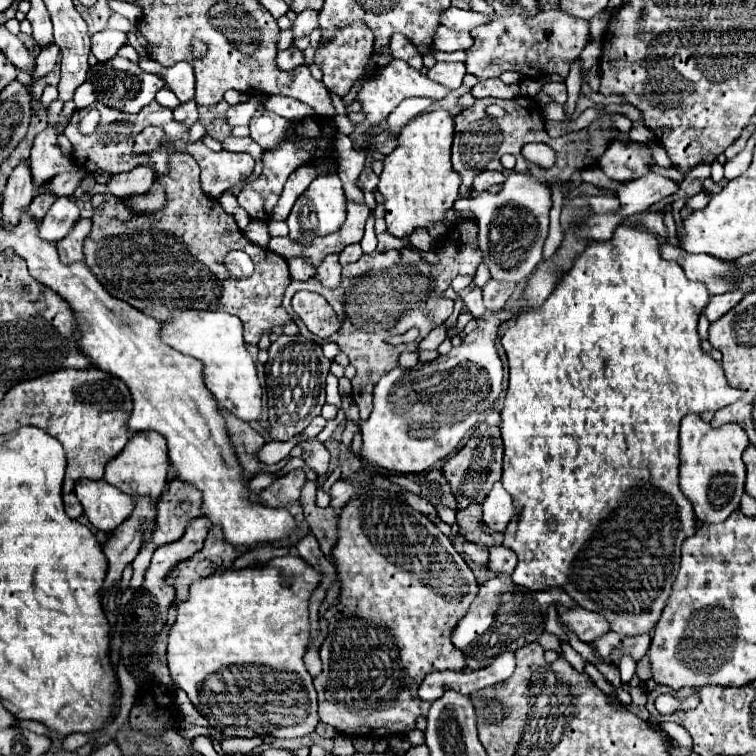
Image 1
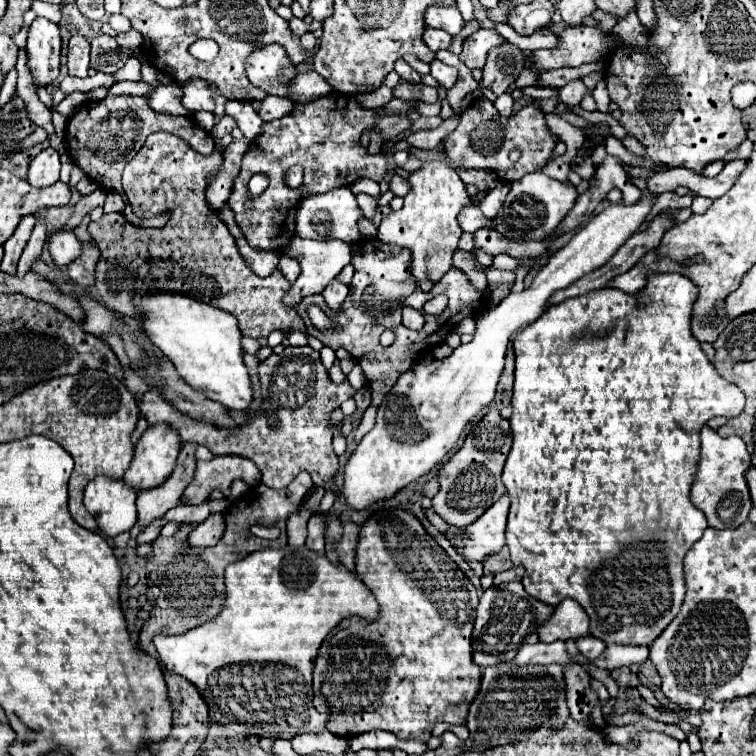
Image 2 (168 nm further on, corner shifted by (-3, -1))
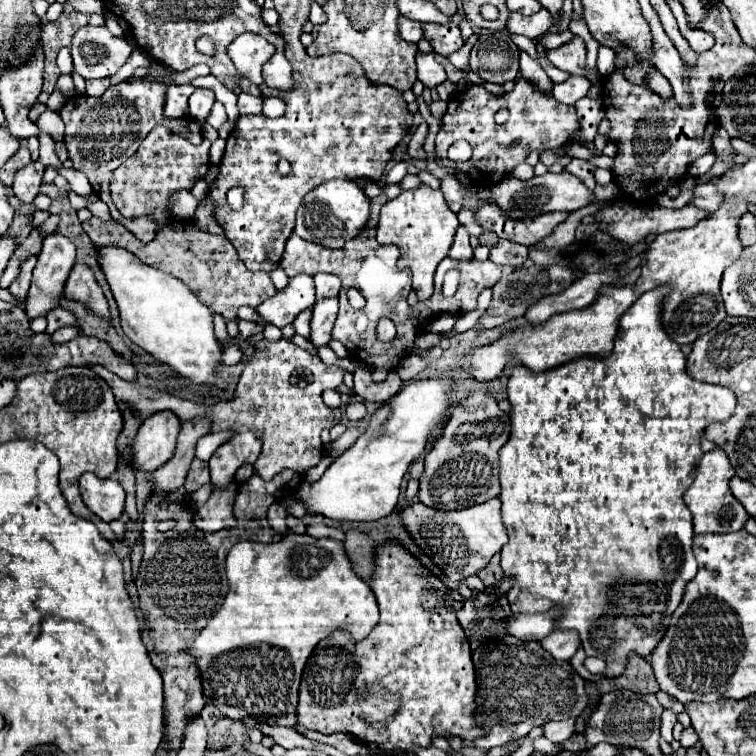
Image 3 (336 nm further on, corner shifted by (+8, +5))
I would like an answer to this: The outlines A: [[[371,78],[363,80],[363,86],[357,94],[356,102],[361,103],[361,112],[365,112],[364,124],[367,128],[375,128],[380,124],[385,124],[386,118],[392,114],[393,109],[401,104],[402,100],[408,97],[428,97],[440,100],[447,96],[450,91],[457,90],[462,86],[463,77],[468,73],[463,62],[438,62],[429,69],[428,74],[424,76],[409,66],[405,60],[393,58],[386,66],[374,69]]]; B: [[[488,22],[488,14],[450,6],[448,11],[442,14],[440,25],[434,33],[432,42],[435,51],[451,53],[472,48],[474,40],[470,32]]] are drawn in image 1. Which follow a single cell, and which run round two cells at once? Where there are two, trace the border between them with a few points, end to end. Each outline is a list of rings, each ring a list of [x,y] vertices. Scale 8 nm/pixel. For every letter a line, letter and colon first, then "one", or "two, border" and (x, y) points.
A: two, border (426, 76), (437, 81), (449, 91)
B: two, border (440, 25), (455, 29), (469, 33)

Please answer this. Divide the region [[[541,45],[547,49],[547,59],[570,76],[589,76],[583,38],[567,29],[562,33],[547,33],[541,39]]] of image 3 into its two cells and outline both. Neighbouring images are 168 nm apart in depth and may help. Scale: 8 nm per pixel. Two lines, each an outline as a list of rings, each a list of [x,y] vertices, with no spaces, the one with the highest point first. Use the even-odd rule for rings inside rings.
[[[567,29],[562,33],[547,33],[540,39],[540,43],[543,47],[545,47],[545,49],[548,50],[560,47],[560,45],[564,45],[564,43],[569,42],[572,38],[573,33],[571,30]]]
[[[573,34],[569,42],[554,49],[546,51],[547,59],[562,71],[567,71],[570,76],[589,76],[586,55],[587,49],[583,38]]]

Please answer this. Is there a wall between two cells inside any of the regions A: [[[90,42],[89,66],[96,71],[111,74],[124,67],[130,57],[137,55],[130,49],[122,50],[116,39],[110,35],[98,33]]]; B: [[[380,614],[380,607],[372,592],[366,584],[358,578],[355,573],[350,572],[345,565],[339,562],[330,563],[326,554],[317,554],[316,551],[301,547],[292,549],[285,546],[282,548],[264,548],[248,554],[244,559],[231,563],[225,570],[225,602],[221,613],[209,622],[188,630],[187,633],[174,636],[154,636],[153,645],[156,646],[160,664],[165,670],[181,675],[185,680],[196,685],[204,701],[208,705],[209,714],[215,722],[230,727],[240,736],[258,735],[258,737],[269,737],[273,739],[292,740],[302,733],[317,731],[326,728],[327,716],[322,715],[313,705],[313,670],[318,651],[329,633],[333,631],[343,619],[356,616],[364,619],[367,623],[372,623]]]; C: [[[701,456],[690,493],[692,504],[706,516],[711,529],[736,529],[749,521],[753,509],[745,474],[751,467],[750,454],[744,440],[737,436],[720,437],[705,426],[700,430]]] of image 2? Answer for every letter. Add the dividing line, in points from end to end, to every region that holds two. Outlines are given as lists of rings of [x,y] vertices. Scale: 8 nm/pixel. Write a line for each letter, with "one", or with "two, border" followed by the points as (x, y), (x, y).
A: one
B: one
C: one

